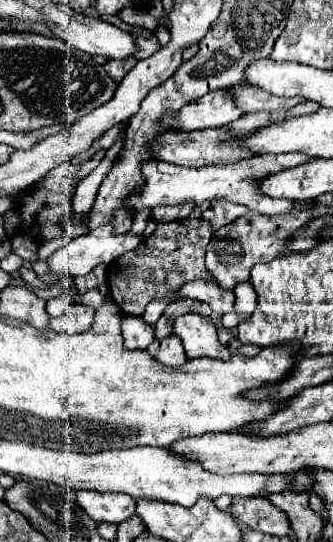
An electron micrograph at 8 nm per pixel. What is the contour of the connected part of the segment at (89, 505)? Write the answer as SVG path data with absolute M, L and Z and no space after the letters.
M77 491L77 501L83 511L95 523L123 523L137 507L137 501L121 493L97 493L97 491Z

